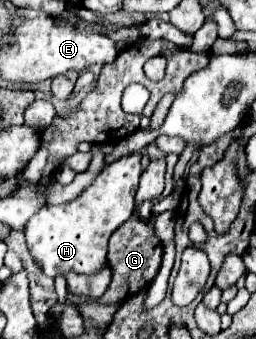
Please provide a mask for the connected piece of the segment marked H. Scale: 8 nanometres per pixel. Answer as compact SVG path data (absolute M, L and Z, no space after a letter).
M130 154L124 156L108 166L104 166L104 170L96 176L94 184L90 184L76 200L60 204L60 206L44 206L38 214L34 214L26 226L26 242L28 242L28 250L32 254L32 258L36 258L42 268L44 274L50 278L56 276L66 276L70 272L76 274L96 274L104 268L106 264L106 246L108 246L108 238L112 236L112 232L124 224L132 212L134 212L134 196L138 190L138 178L142 174L142 164L140 164L140 154Z

